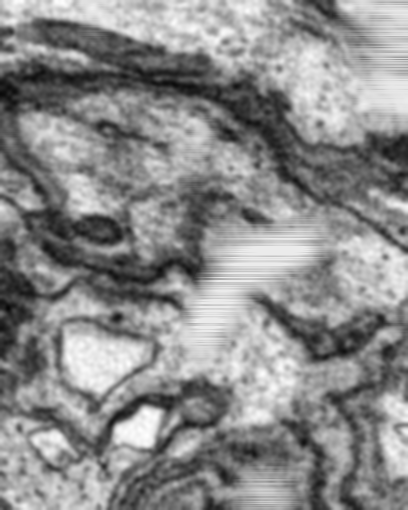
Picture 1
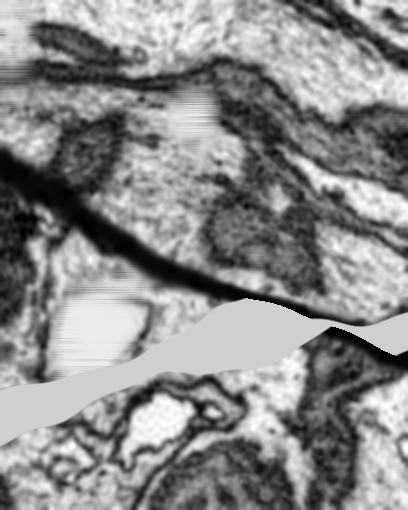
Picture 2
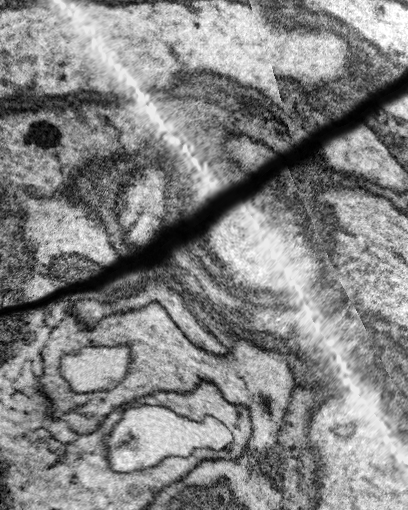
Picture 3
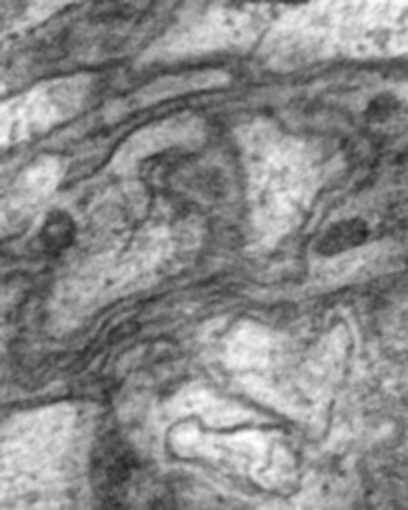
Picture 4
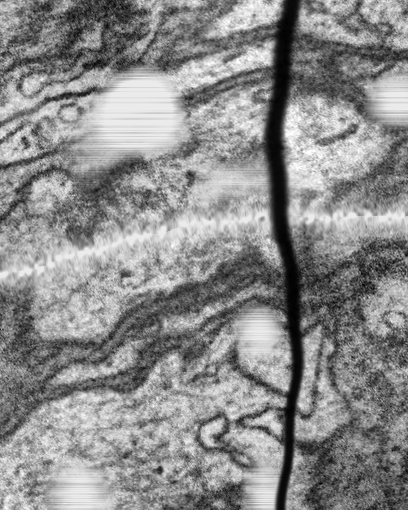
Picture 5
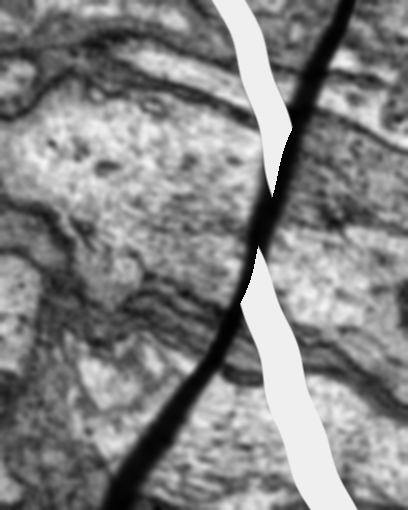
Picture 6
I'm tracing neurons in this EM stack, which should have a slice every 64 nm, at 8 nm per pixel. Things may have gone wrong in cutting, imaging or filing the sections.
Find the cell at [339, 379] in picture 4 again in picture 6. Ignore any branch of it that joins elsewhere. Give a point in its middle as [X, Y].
[102, 382]

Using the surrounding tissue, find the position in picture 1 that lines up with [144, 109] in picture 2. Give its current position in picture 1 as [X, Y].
[160, 110]

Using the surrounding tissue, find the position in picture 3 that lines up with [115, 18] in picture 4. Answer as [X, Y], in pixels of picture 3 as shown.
[298, 30]

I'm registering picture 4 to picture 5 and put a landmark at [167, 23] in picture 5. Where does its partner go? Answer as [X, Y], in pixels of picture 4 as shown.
[153, 6]

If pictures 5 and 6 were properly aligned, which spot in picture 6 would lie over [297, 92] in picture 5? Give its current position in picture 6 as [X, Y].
[91, 102]

